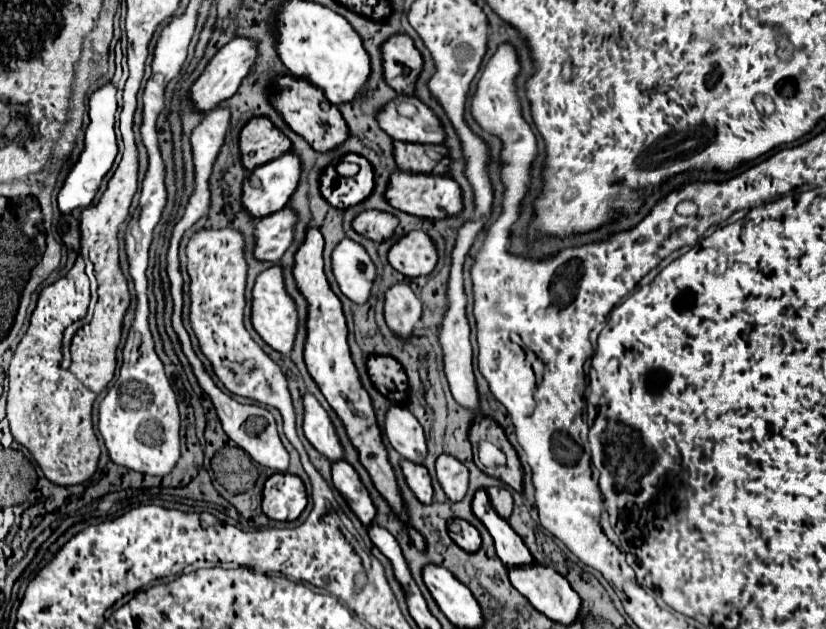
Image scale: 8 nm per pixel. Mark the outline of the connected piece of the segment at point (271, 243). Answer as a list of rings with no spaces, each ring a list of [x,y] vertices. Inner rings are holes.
[[[285,206],[283,210],[277,210],[275,214],[269,214],[257,222],[255,238],[255,256],[259,260],[271,260],[277,262],[285,254],[285,250],[293,244],[295,226],[297,226],[297,212],[291,206]]]

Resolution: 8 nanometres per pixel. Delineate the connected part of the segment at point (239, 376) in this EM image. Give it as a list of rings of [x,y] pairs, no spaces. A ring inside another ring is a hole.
[[[235,228],[199,230],[187,244],[187,270],[191,276],[191,324],[201,344],[203,354],[211,360],[215,374],[221,378],[231,394],[239,394],[277,408],[283,416],[283,432],[301,456],[301,464],[313,486],[313,500],[317,506],[329,502],[333,496],[329,484],[311,464],[295,428],[293,398],[287,388],[287,376],[281,366],[263,352],[263,348],[251,338],[243,324],[245,310],[245,286],[249,264],[245,260],[245,236]]]

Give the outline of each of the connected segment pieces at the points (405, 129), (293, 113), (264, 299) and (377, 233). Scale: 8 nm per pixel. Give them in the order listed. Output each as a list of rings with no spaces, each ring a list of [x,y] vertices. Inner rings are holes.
[[[411,96],[407,102],[411,102],[417,112],[415,116],[407,118],[397,112],[397,106],[403,102],[403,98],[395,98],[385,110],[377,116],[379,126],[393,138],[403,142],[417,142],[417,144],[443,144],[445,142],[445,130],[439,120],[439,116],[423,104],[419,98]]]
[[[289,74],[285,78],[277,78],[277,94],[273,96],[273,104],[277,106],[277,110],[281,110],[285,122],[297,134],[301,134],[317,152],[331,152],[349,138],[349,126],[345,124],[339,108],[327,102],[325,94],[305,80],[293,78]]]
[[[271,266],[263,270],[257,276],[255,288],[253,288],[253,310],[251,310],[251,322],[253,328],[259,332],[259,336],[277,352],[289,354],[295,344],[297,336],[297,326],[299,326],[299,314],[295,308],[293,298],[289,296],[283,280],[283,268],[281,266]]]
[[[365,210],[353,220],[353,228],[373,242],[385,242],[387,238],[393,236],[397,226],[399,220],[393,214],[377,210]]]

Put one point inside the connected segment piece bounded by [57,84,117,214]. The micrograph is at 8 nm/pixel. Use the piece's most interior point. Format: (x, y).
(83, 182)

